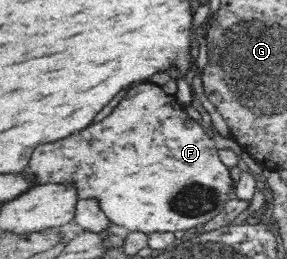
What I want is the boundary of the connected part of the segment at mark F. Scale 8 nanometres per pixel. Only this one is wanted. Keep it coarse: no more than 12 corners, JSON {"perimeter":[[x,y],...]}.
{"perimeter":[[160,85],[38,146],[130,232],[206,224],[235,196],[207,127]]}

